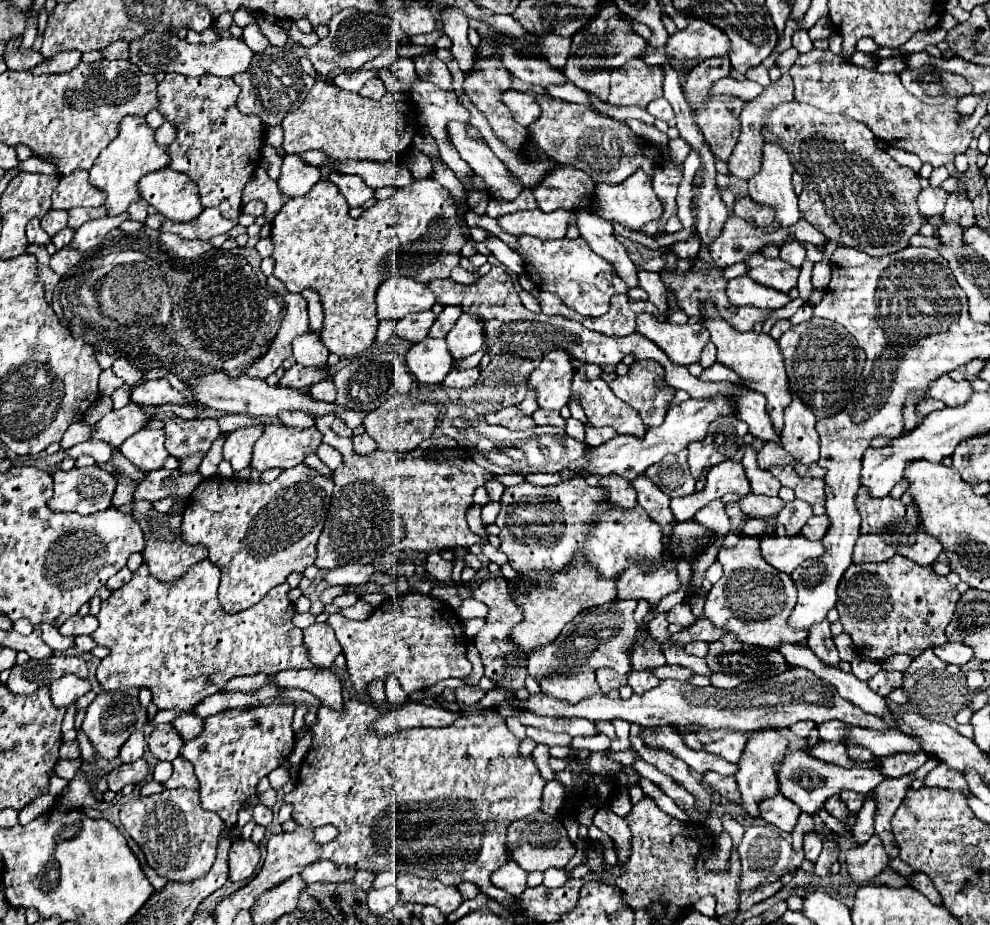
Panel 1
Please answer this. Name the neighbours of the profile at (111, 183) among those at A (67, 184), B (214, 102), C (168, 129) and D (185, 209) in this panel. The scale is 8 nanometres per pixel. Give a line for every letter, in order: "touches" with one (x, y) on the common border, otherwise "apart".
A: touches (97, 187)
B: touches (168, 156)
C: touches (157, 141)
D: touches (146, 174)

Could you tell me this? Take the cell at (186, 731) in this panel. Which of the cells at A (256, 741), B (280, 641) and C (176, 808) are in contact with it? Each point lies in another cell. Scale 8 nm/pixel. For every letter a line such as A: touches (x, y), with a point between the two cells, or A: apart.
A: touches (198, 734)
B: touches (186, 711)
C: apart

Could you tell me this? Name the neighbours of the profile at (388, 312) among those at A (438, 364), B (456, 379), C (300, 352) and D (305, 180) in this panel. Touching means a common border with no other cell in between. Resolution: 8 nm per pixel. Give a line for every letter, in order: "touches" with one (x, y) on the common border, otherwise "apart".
A: apart
B: apart
C: apart
D: apart

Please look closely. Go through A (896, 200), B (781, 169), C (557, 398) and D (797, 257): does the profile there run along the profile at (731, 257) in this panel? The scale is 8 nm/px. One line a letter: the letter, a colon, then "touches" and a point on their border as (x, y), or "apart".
A: touches (815, 227)
B: touches (786, 226)
C: apart
D: touches (790, 240)

